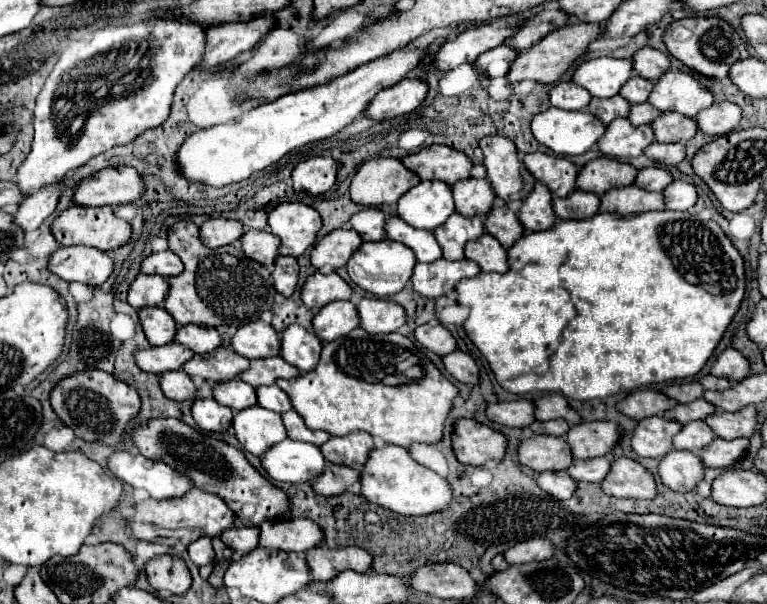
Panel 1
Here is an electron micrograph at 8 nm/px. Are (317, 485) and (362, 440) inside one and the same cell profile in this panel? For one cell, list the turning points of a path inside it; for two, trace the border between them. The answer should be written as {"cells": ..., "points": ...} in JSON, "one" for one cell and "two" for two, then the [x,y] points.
{"cells":"two","points":[[326,462],[350,466],[350,468],[355,468],[361,471]]}

